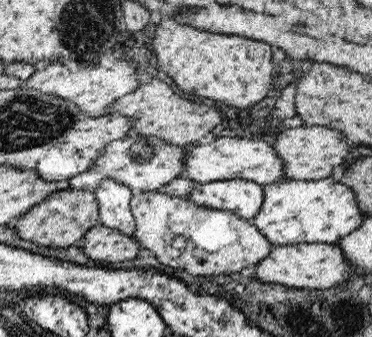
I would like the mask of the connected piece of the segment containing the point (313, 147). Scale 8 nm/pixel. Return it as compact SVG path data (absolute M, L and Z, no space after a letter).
M302 125L297 129L285 129L279 133L279 137L272 139L271 146L277 158L283 162L283 176L285 179L293 180L319 181L329 178L333 173L333 167L345 163L345 157L349 155L343 137L327 127L303 127Z

